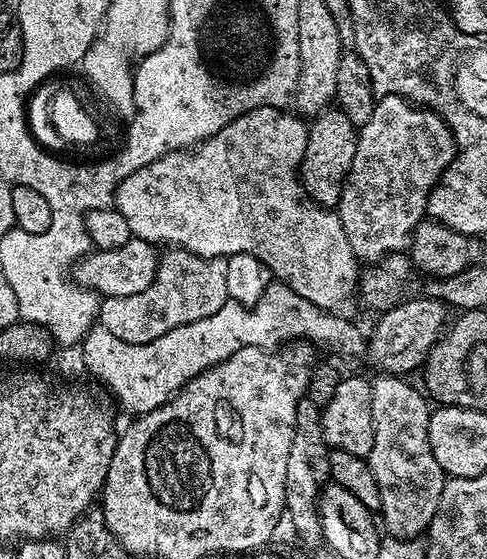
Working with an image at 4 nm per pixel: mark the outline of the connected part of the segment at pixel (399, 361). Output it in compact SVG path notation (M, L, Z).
M406 297L397 305L384 311L367 338L367 362L385 376L409 376L412 370L420 371L424 367L431 348L447 329L445 313L447 307L438 298Z

